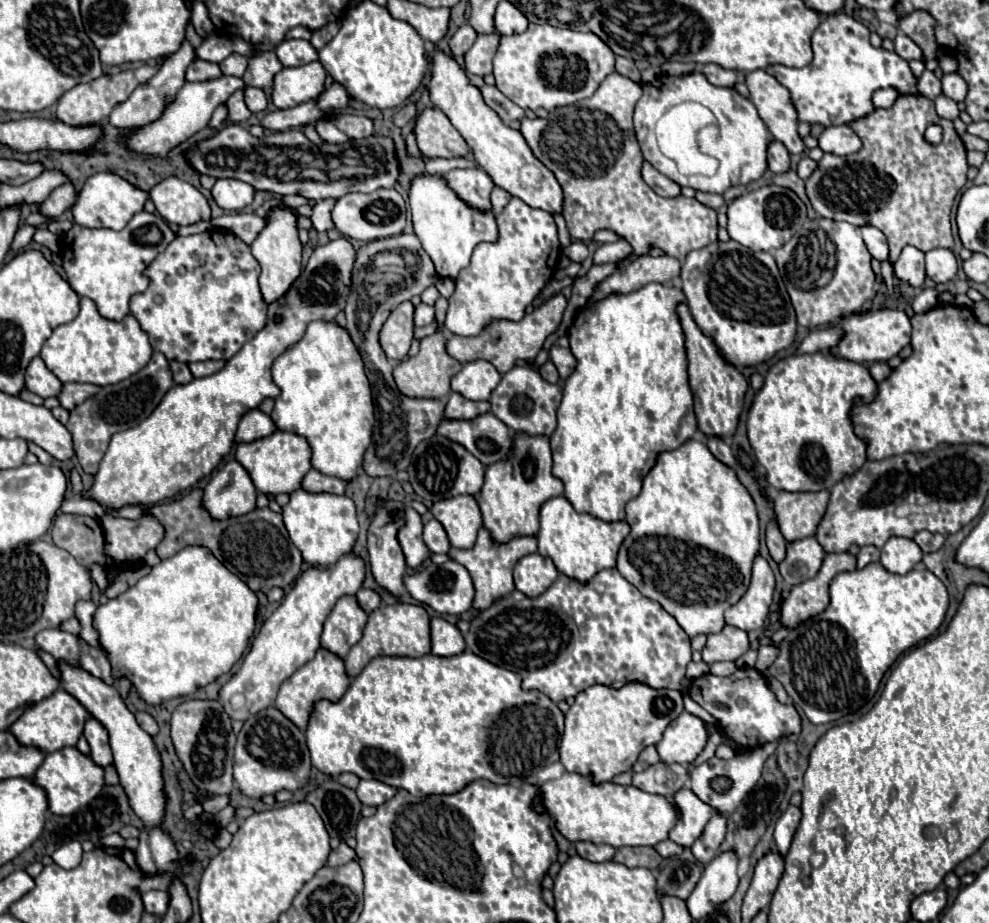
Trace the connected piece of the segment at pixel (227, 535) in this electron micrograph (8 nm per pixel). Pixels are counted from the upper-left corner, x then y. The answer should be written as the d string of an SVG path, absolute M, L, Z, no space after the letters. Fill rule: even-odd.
M194 488L182 500L170 504L158 504L150 508L150 514L160 520L166 528L164 540L158 544L156 554L164 560L180 552L184 546L206 546L212 548L212 554L236 576L240 576L254 592L268 592L274 586L286 588L300 574L302 554L288 538L282 516L270 508L256 508L240 518L214 520L202 504L204 490Z

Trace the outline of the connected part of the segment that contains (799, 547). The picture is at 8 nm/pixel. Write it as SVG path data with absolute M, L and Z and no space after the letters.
M806 538L788 544L786 560L780 564L780 574L786 584L796 586L810 580L820 570L826 552L816 538Z

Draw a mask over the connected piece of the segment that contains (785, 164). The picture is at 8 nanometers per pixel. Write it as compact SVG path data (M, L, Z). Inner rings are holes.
M774 140L768 148L768 168L774 174L784 174L790 170L790 154L778 140Z

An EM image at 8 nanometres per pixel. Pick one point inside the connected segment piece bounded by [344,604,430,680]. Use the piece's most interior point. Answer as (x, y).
(401, 630)

